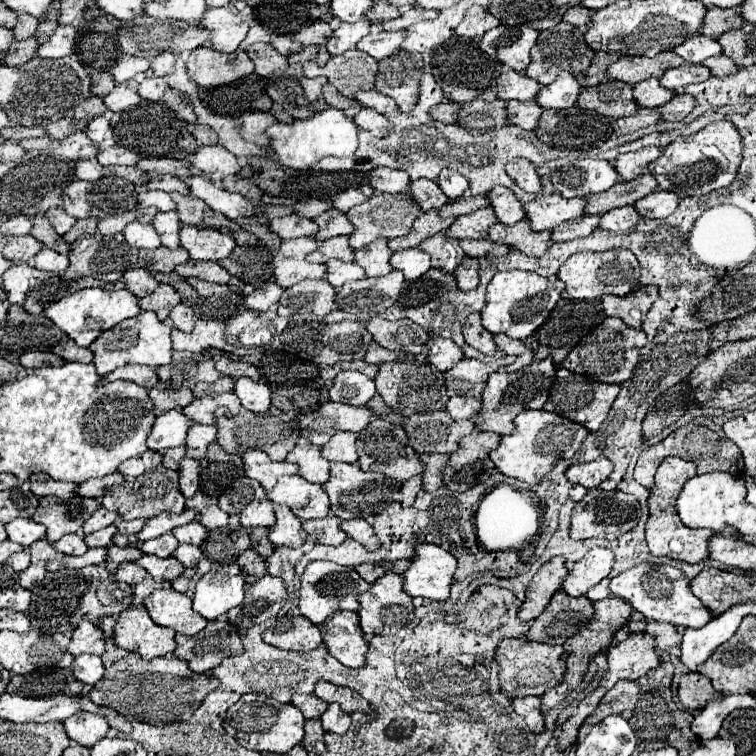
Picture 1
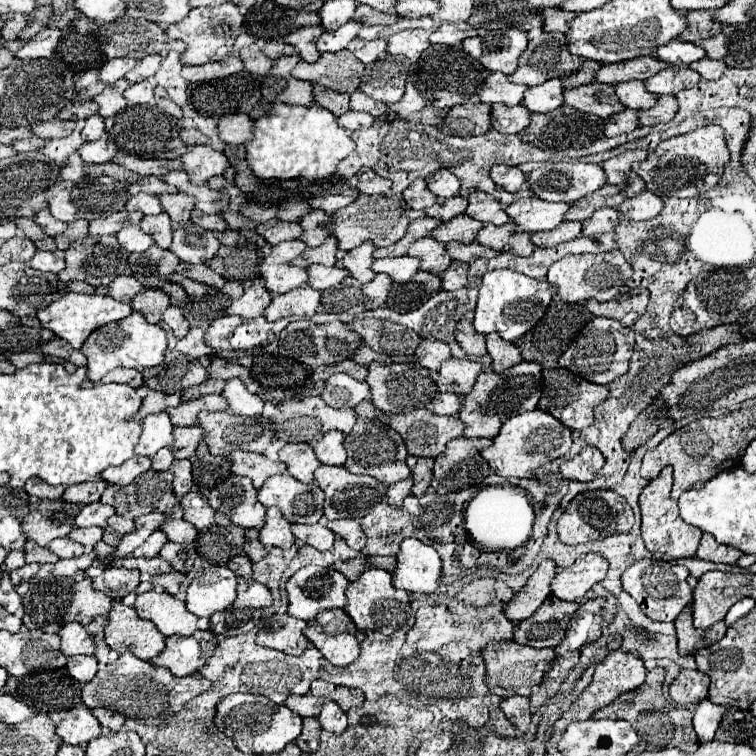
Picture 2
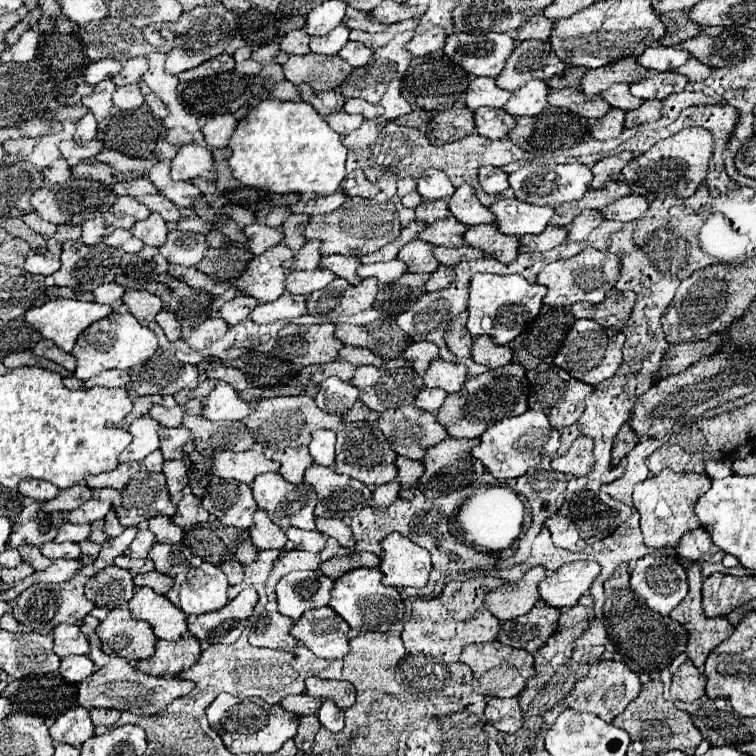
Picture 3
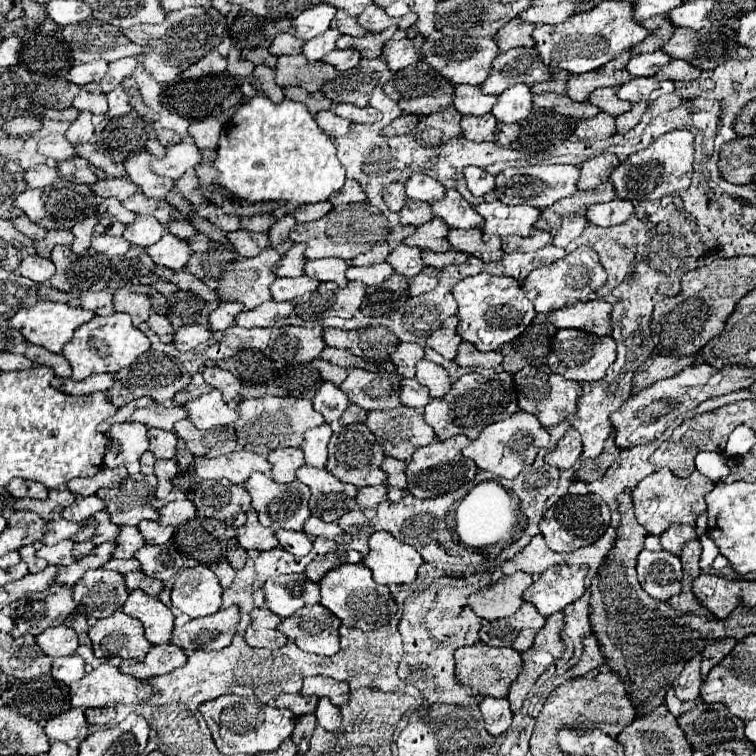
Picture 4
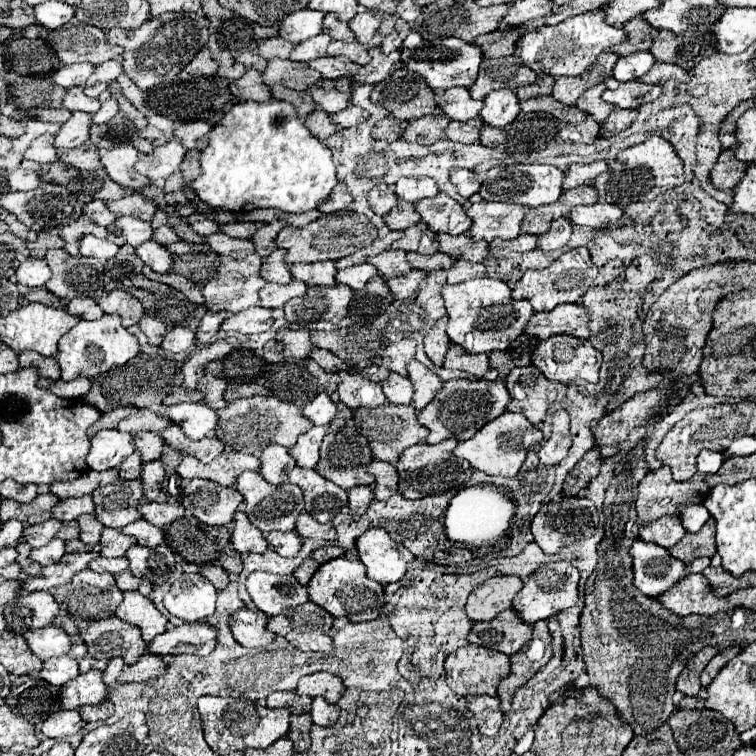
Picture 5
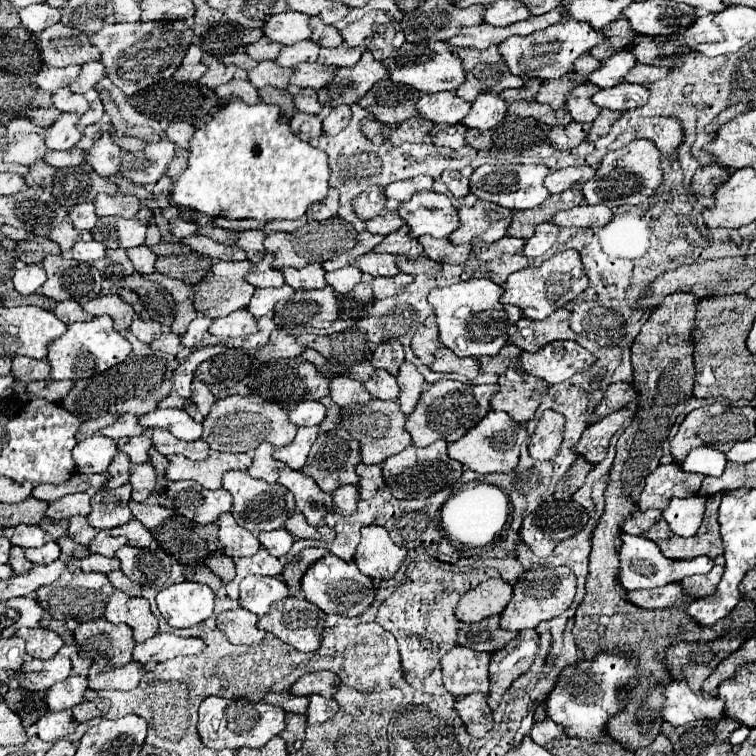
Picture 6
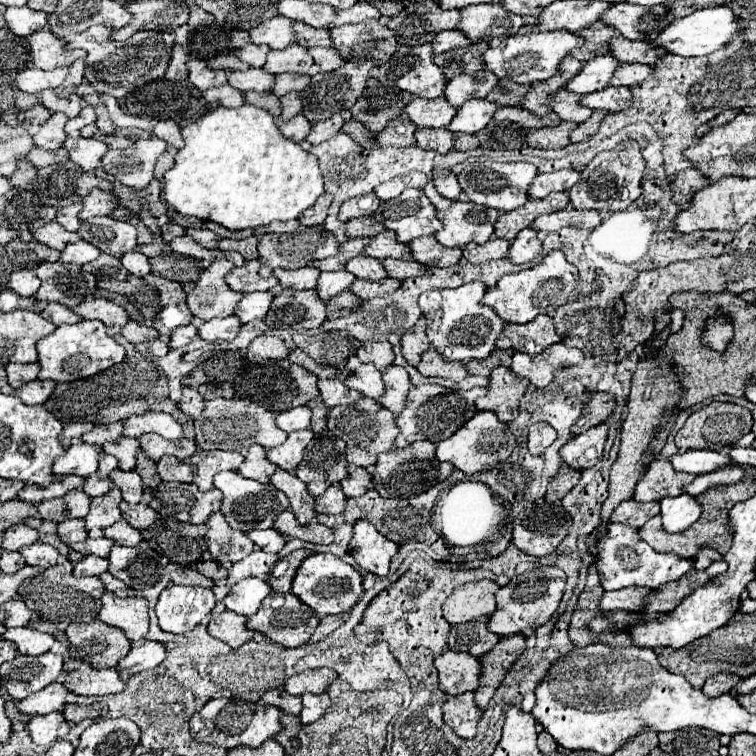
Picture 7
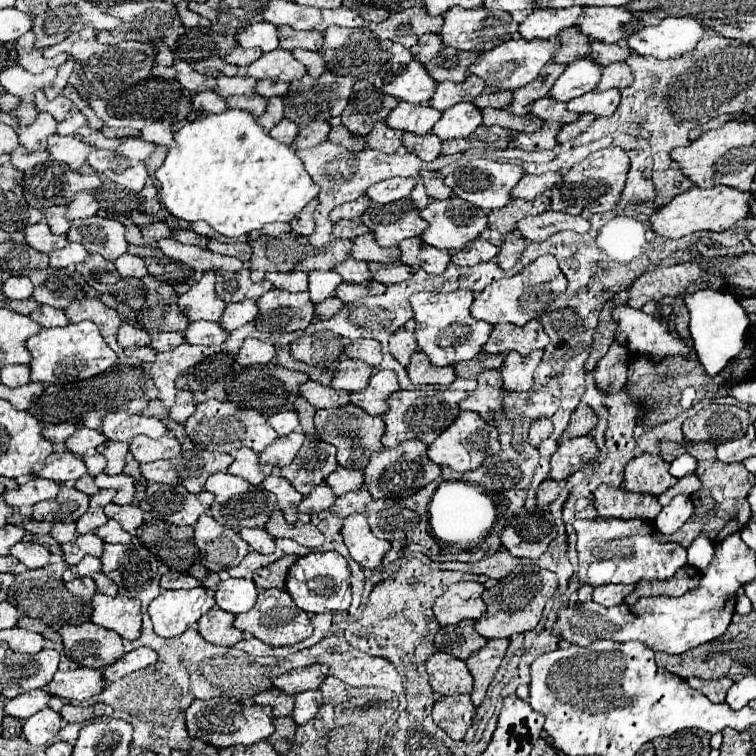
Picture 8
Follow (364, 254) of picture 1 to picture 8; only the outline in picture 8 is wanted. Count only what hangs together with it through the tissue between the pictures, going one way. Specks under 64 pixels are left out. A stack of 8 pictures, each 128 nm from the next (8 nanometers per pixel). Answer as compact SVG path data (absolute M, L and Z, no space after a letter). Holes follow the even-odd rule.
M268 272L266 280L270 280L274 288L288 292L304 292L308 288L308 272Z

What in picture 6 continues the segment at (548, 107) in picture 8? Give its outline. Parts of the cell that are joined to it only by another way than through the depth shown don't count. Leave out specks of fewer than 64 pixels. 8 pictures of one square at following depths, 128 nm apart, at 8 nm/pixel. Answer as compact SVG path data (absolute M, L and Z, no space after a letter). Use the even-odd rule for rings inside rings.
M580 84L572 90L566 108L570 110L576 122L594 122L594 118L598 118L600 108L594 106L594 102L590 102L590 96L594 96L598 90L600 90L598 86L588 86L588 84Z

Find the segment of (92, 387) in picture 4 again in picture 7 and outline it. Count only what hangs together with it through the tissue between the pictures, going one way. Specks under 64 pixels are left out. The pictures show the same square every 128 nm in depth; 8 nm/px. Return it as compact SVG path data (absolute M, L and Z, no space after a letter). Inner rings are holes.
M34 380L16 390L14 394L24 402L24 404L44 404L50 394L54 392L56 382L54 380Z

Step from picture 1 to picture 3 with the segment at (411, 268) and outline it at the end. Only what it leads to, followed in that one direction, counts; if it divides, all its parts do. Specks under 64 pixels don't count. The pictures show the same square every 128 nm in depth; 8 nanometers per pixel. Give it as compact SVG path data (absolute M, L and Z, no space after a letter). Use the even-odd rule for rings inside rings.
M394 258L390 262L374 262L374 264L362 264L358 268L358 276L378 278L380 284L392 284L406 272L406 264L400 258Z

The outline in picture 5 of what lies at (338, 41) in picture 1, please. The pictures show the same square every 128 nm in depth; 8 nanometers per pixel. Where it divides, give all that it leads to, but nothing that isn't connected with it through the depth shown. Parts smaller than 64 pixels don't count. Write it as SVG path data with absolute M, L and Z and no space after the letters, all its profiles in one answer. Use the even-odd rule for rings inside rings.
M318 34L318 36L314 36L314 38L310 38L310 40L302 42L302 44L298 44L294 48L294 52L290 54L290 58L298 60L298 62L310 62L314 58L324 56L326 50L328 50L328 46L330 46L330 42L332 42L332 38L328 34Z

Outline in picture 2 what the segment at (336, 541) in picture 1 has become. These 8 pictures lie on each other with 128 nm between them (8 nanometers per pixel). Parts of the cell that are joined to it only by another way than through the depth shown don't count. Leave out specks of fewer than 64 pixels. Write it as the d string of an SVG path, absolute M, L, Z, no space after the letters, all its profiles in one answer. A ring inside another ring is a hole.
M294 524L292 532L298 540L302 540L308 546L314 546L318 550L330 550L334 546L334 540L336 540L336 534L326 524L314 524L314 526Z

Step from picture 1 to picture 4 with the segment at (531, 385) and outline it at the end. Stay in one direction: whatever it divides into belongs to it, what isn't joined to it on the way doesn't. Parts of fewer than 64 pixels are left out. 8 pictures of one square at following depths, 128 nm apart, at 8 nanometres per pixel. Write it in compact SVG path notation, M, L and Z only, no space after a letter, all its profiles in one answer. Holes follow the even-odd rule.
M498 368L490 374L466 374L458 378L446 396L434 398L434 402L426 406L424 420L436 430L438 440L448 440L456 434L464 434L474 440L486 428L486 424L494 424L516 412L518 396L514 394L514 378L510 372Z

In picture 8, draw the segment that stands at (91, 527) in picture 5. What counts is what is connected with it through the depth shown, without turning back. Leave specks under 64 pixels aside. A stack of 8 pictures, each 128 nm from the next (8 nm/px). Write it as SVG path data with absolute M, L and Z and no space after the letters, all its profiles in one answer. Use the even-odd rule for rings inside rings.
M62 522L54 524L54 528L52 528L50 534L52 534L52 538L54 538L56 542L60 542L60 544L64 544L64 542L74 542L74 538L78 536L76 524L62 524Z

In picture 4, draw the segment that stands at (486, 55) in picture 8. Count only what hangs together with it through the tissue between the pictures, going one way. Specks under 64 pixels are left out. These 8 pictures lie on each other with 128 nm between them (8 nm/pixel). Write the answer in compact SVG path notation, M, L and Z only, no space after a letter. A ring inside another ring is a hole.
M600 2L588 12L580 12L560 24L536 26L534 38L540 58L546 66L568 70L570 74L584 74L614 60L620 52L634 48L648 36L648 30L634 18L632 2Z

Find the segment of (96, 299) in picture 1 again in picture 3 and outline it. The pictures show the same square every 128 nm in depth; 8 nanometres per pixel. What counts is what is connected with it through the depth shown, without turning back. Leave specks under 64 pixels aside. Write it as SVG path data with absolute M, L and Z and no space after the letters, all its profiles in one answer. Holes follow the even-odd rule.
M56 298L56 300L50 300L46 302L44 306L38 306L38 308L32 308L26 312L26 322L32 324L40 334L42 338L48 338L52 342L56 342L58 348L62 348L64 352L72 352L78 336L94 322L110 316L114 310L110 306L104 306L104 304L98 304L98 302L84 302L84 300L68 300L68 298Z

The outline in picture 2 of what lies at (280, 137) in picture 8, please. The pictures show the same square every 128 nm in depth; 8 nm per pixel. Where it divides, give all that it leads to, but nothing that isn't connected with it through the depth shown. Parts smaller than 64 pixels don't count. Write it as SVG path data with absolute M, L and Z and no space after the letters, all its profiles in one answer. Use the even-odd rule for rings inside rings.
M350 110L350 112L346 112L338 118L338 124L344 126L348 132L354 132L354 130L360 130L360 128L370 128L374 122L376 122L376 118L372 114L356 112L356 110Z

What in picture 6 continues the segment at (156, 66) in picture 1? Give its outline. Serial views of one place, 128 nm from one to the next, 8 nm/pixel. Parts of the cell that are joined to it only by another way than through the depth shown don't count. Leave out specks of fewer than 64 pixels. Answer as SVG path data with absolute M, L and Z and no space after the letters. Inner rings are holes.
M88 62L82 66L82 72L78 76L78 80L70 86L74 92L78 94L86 94L88 90L92 90L96 86L98 80L106 78L106 68L102 66L102 62Z

